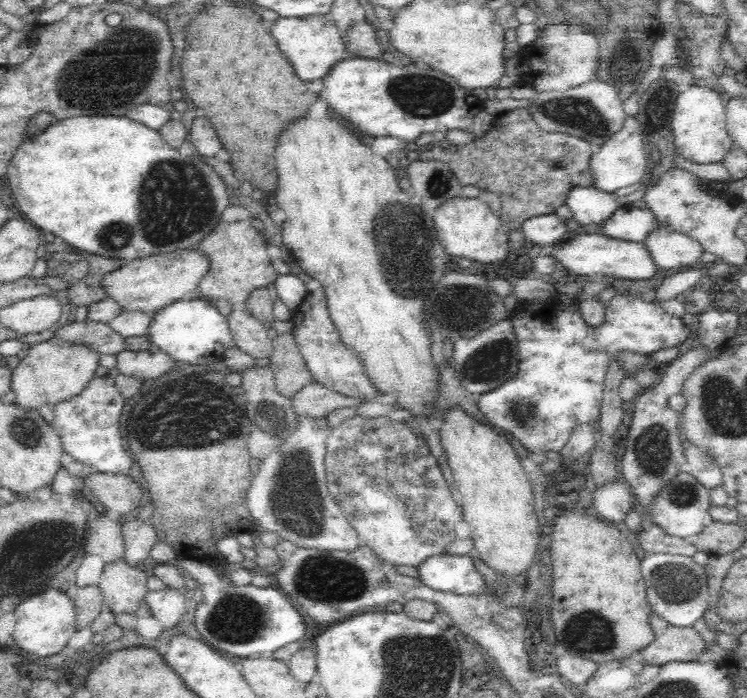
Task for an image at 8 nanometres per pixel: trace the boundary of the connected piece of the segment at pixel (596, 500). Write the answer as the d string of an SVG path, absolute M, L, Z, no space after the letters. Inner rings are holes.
M623 481L593 493L593 506L598 517L612 525L624 524L628 520L634 500L634 494Z

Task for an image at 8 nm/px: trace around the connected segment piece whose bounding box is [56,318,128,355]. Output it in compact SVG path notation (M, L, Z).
M90 319L72 320L64 328L58 330L56 338L65 338L71 342L87 342L100 351L100 354L120 354L128 350L127 338L115 330L110 322Z

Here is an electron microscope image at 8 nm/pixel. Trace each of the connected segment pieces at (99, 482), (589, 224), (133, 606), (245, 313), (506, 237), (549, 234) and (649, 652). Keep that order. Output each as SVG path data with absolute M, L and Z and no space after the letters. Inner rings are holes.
M94 471L81 482L83 490L90 490L104 508L116 516L126 516L142 505L138 498L138 484L130 476Z
M574 188L566 200L574 213L574 220L581 224L581 230L590 234L606 235L604 225L614 212L623 205L613 193L598 188Z
M124 557L107 562L99 577L99 587L106 608L114 611L114 613L136 612L139 602L145 598L151 589L147 586L148 573L149 571L140 570L137 564L128 563Z
M232 305L226 316L229 332L237 347L258 358L268 357L272 352L272 332L247 308Z
M456 197L444 202L433 216L436 236L450 256L464 256L482 264L498 264L510 256L510 231L498 213L490 210L478 197Z
M556 213L534 216L524 222L522 230L528 240L536 246L556 246L563 242L571 233L568 231L565 220Z
M656 613L652 614L650 622L656 633L656 640L639 653L646 664L696 662L706 658L708 644L694 625L675 627Z

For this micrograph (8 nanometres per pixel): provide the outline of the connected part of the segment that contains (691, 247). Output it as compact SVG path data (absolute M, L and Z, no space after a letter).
M662 228L654 232L646 245L652 250L654 261L661 268L676 270L701 268L704 266L704 252L707 250L698 240L684 233Z

